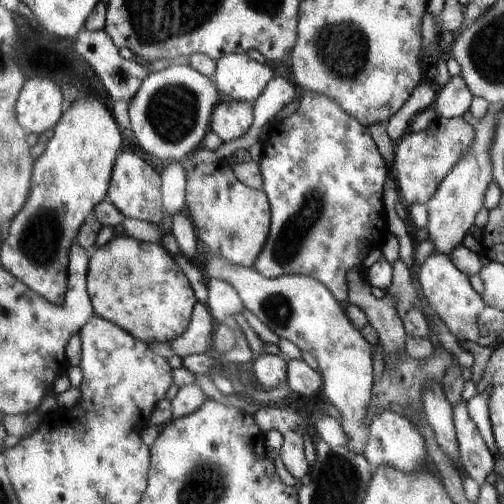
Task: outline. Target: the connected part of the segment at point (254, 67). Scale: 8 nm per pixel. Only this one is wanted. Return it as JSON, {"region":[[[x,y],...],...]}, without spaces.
{"region":[[[247,54],[224,55],[217,60],[212,78],[220,96],[253,104],[264,87],[274,78],[271,68]]]}

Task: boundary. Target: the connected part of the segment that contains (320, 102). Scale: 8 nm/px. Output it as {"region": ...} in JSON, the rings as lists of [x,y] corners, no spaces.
{"region":[[[305,92],[296,112],[271,123],[267,140],[262,141],[262,149],[258,166],[263,191],[271,208],[271,223],[267,241],[252,268],[269,279],[289,274],[315,278],[346,309],[348,269],[362,264],[371,250],[380,249],[389,234],[382,202],[388,170],[372,136],[365,126],[344,112],[335,100],[318,93]]]}

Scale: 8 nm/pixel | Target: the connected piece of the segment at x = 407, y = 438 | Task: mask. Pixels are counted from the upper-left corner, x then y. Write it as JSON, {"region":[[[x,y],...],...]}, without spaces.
{"region":[[[391,407],[374,414],[369,424],[369,441],[364,449],[364,456],[374,469],[383,464],[391,464],[403,471],[415,471],[425,466],[424,456],[426,455],[422,435],[397,408]]]}

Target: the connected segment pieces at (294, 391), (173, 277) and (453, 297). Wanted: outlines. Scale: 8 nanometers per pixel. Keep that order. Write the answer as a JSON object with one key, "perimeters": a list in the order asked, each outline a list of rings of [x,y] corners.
{"perimeters":[[[[302,359],[287,362],[287,384],[292,397],[316,394],[322,388],[322,377]]],[[[126,234],[114,236],[89,258],[87,291],[96,316],[118,325],[146,344],[170,344],[182,336],[188,328],[191,314],[198,302],[188,278],[176,264],[174,256],[166,251],[161,243],[139,241]]],[[[433,252],[425,262],[416,267],[418,272],[417,281],[422,287],[422,294],[426,302],[432,306],[438,318],[444,326],[456,336],[458,341],[471,340],[478,342],[480,333],[478,331],[477,319],[483,308],[487,305],[483,298],[472,288],[469,276],[460,272],[448,255]]]]}

